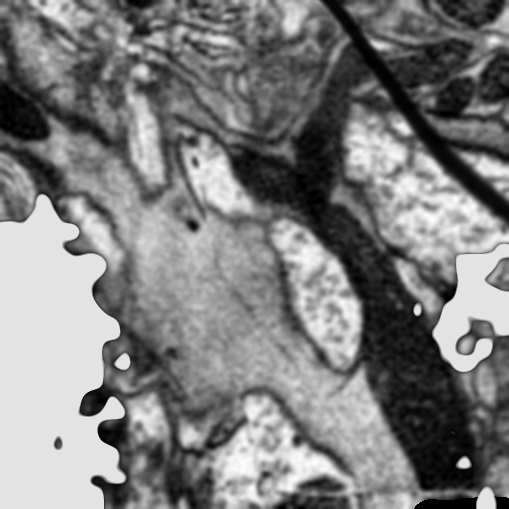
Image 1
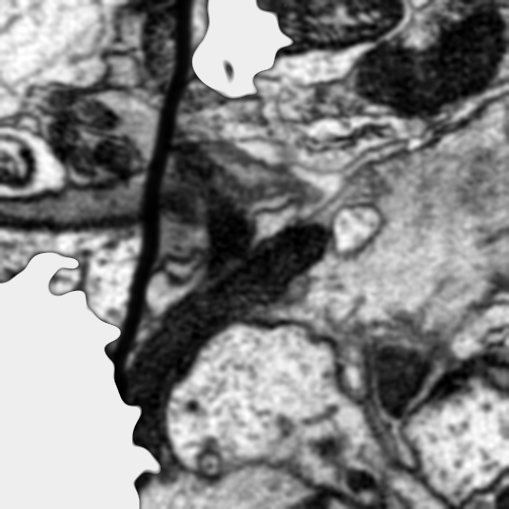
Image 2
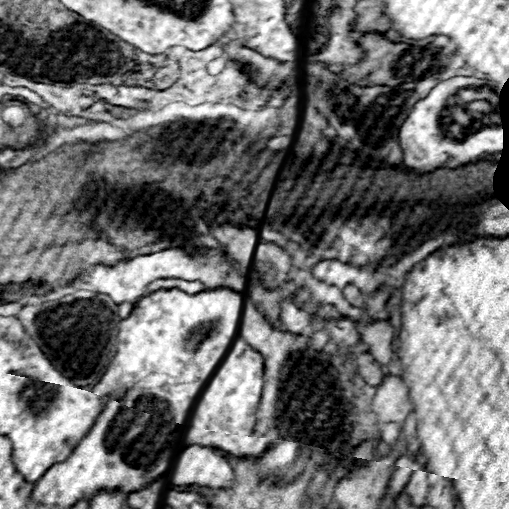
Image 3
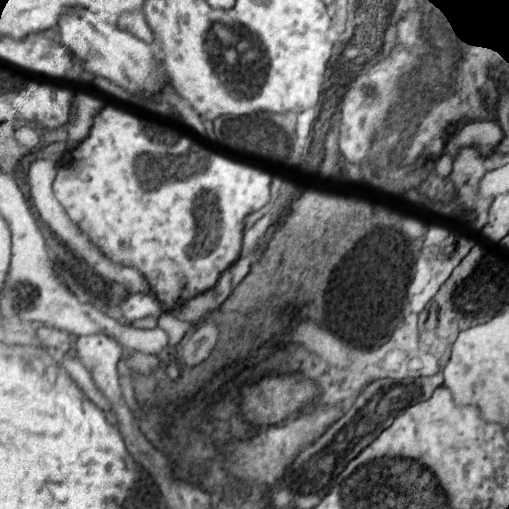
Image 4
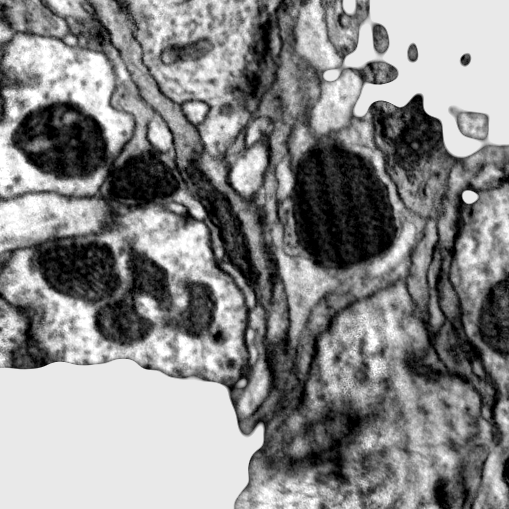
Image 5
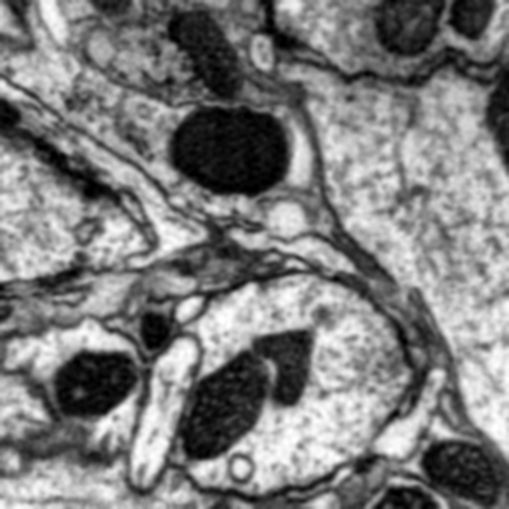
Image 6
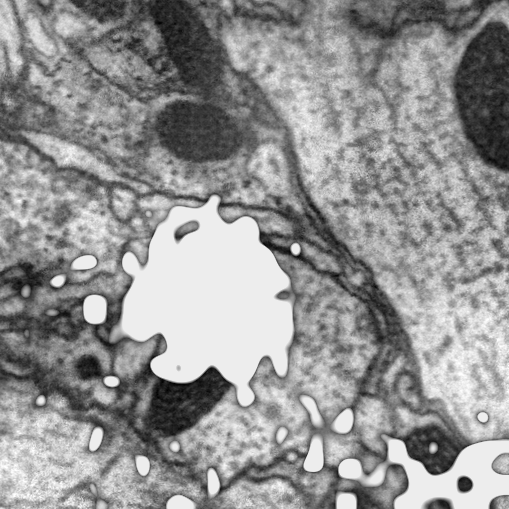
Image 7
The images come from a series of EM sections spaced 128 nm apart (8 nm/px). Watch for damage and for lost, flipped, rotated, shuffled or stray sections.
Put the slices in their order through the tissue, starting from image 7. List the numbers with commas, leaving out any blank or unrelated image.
7, 6, 5, 4, 3, 2, 1

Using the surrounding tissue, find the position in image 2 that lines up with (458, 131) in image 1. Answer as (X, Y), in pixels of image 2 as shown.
(98, 186)

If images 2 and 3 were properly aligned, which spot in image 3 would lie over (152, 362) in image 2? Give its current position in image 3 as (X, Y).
(279, 323)

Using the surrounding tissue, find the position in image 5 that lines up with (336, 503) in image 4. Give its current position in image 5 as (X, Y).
(487, 357)

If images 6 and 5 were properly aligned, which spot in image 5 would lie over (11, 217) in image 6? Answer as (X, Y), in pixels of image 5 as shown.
(196, 27)

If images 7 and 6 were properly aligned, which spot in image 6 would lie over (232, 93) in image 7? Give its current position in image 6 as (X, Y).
(259, 112)

